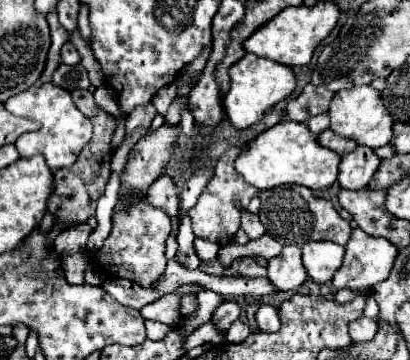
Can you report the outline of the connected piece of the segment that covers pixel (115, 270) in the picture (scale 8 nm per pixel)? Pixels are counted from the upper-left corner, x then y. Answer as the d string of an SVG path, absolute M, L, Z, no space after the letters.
M139 195L137 201L127 207L127 211L113 211L113 229L103 241L103 247L93 251L92 262L96 266L107 266L105 269L110 277L129 279L153 289L153 285L165 273L165 239L169 233L170 217L160 208L149 205L145 195Z

